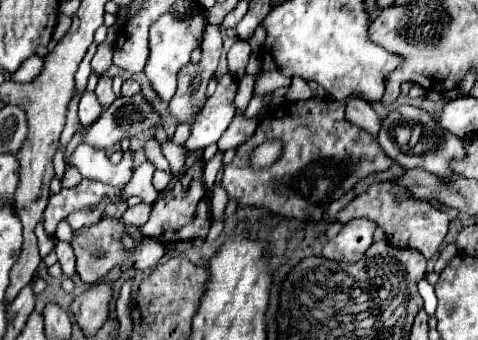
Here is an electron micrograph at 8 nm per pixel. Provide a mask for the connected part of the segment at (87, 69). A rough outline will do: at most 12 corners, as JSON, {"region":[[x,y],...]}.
{"region":[[97,43],[87,49],[77,73],[75,93],[79,97],[87,91],[91,75],[91,59],[97,51]]}

